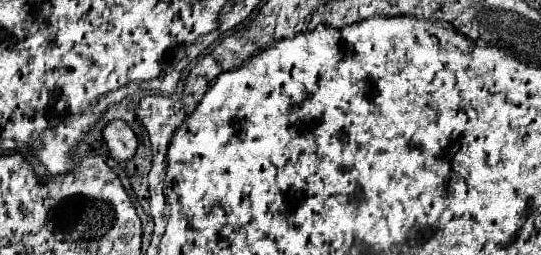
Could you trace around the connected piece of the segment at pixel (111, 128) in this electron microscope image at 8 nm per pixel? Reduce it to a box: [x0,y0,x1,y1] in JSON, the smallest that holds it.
[104,121,138,163]

